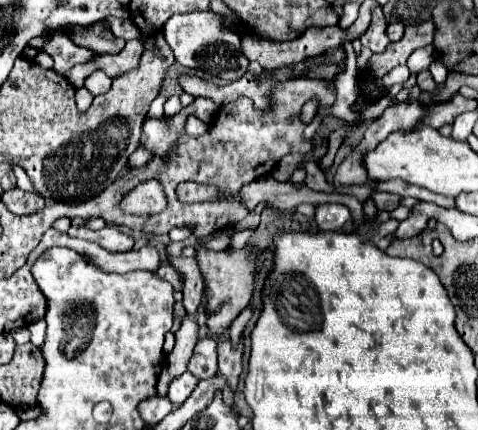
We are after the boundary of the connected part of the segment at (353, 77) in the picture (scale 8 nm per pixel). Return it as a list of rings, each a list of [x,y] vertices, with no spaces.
[[[352,43],[343,44],[347,62],[343,73],[336,76],[334,83],[337,88],[337,98],[332,107],[319,109],[312,123],[304,129],[306,136],[313,136],[320,128],[322,121],[331,116],[352,123],[357,119],[357,114],[352,112],[350,106],[359,95],[357,58]]]

